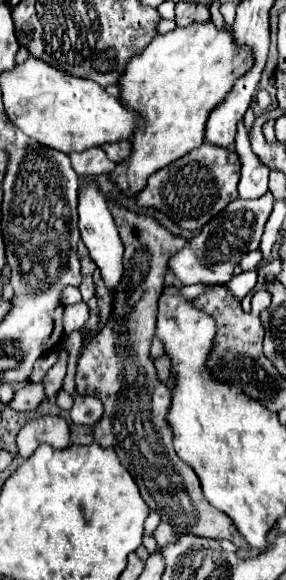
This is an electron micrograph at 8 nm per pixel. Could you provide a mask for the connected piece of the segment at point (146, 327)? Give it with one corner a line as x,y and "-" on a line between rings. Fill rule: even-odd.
108,198
108,208
114,216
114,222
118,226
120,238
122,238
124,248
126,248
126,252
124,252
124,278
122,278
122,286
120,286
122,294
118,294
120,300
116,300
114,310
112,310
112,318
108,320
108,324
90,340
88,346
82,348
82,354
80,354
80,360
78,360
78,372
76,372
76,392
96,396
104,406
104,414
102,414
100,422
96,422
92,428
90,426
70,426
70,432
72,432
70,442
82,446
82,444
86,444
86,434
88,434
100,446
112,446
116,450
118,458
122,460
122,464
134,476
144,502
150,506
150,510
158,512
162,522
168,522
174,528
174,532
194,534
194,536
200,536
200,538
216,538
216,540
228,538
238,548
248,548
248,544
238,534
232,520
224,512
210,506
208,500
204,500
200,480
192,472
192,468
188,468
176,456
176,450
172,446
172,440
174,440
172,428
166,420
168,408
170,408
170,402
172,402
172,392
170,392
168,386
164,386
156,378
154,362
152,362
152,356
150,356
150,342
154,338
154,324
156,324
156,312
158,312
156,304
158,304
158,298
162,294
168,258
174,252
178,252
180,248
184,248
186,238
174,236
152,216
126,210
114,198

